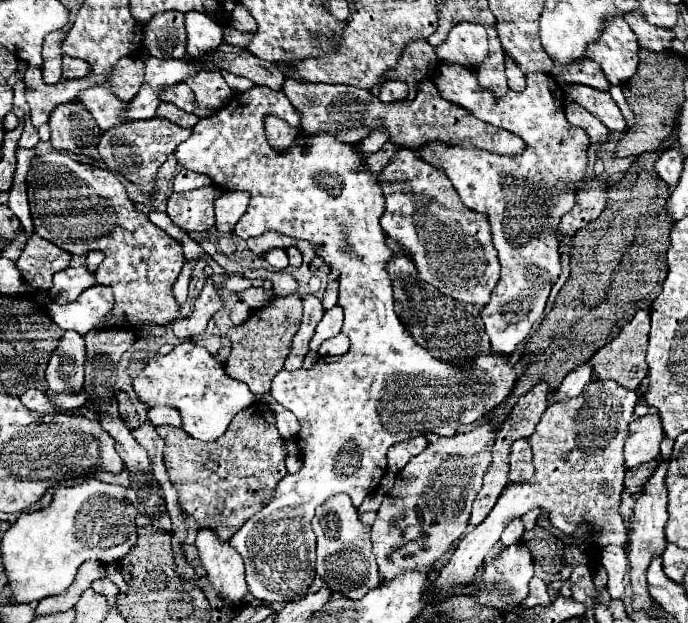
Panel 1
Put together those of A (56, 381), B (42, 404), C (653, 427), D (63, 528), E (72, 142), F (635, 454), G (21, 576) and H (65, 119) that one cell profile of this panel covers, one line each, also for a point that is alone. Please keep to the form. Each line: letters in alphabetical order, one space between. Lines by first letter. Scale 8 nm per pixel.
A
B
C F
D G
E H

